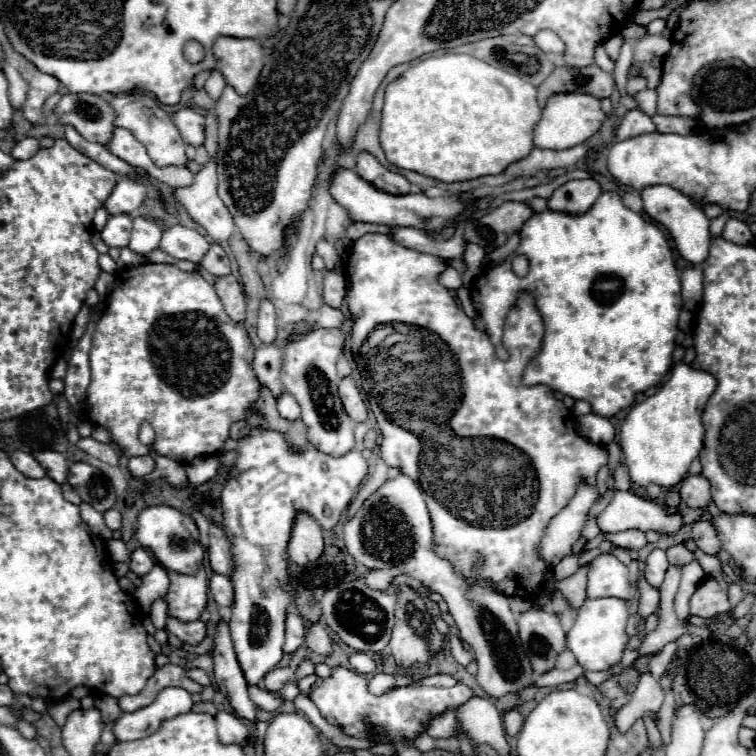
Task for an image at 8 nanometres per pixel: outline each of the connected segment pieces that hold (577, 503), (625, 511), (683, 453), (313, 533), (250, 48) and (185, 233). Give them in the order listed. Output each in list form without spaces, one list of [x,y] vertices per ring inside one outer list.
[[[579,484],[577,494],[571,502],[549,522],[545,538],[539,544],[539,556],[547,566],[555,566],[563,556],[567,556],[581,536],[587,520],[587,512],[597,500],[597,488],[589,484]]]
[[[613,492],[611,502],[597,518],[597,524],[603,532],[623,532],[631,528],[659,530],[665,534],[675,534],[683,522],[679,514],[667,514],[665,506],[657,500],[639,498],[633,492]]]
[[[679,362],[657,394],[631,406],[619,432],[619,446],[625,454],[625,464],[633,484],[641,488],[647,488],[649,484],[673,488],[687,476],[691,462],[703,448],[705,428],[701,424],[701,412],[715,386],[717,380],[711,374],[693,370]]]
[[[299,512],[299,516],[295,516],[295,528],[291,528],[291,540],[287,544],[289,558],[299,566],[307,566],[323,554],[323,548],[325,544],[321,526],[313,516]]]
[[[223,36],[213,44],[213,54],[217,58],[217,70],[235,92],[247,94],[253,90],[263,70],[263,46],[259,40]]]
[[[177,224],[163,232],[159,248],[165,250],[167,254],[171,254],[173,258],[181,258],[181,260],[199,264],[209,250],[209,242],[197,230]]]

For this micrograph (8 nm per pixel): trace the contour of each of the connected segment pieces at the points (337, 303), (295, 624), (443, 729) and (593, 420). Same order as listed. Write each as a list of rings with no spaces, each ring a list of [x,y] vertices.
[[[339,270],[325,272],[325,282],[323,282],[323,302],[331,308],[341,308],[343,298],[347,292],[347,280],[345,274]]]
[[[295,606],[289,608],[287,618],[285,618],[285,644],[283,652],[295,652],[305,640],[305,626],[301,620],[301,614],[297,612]]]
[[[433,718],[429,728],[427,728],[427,734],[433,736],[433,738],[453,738],[457,734],[457,720],[455,718]]]
[[[585,414],[577,420],[579,424],[579,432],[581,436],[589,438],[595,444],[605,444],[605,440],[613,440],[615,438],[615,428],[609,422],[609,418],[597,416],[597,414]]]

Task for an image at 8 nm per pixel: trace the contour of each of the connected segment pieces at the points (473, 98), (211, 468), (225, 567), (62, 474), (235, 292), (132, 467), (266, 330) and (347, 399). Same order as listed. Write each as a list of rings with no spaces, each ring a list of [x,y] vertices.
[[[469,54],[423,58],[385,88],[379,132],[381,148],[393,166],[413,170],[441,182],[501,174],[509,164],[525,158],[533,150],[533,128],[541,120],[535,87],[539,88]]]
[[[199,456],[187,464],[187,478],[191,484],[203,484],[217,474],[219,466],[221,462],[217,456]]]
[[[217,524],[209,526],[209,562],[211,570],[223,576],[231,576],[233,572],[233,556],[231,556],[231,542],[227,540],[223,528]]]
[[[43,450],[43,452],[35,452],[37,462],[47,470],[47,476],[51,480],[55,480],[57,484],[63,484],[67,480],[67,460],[59,454],[59,452],[51,452],[51,450]]]
[[[227,274],[227,276],[217,276],[215,278],[215,290],[225,306],[225,312],[231,316],[231,320],[235,322],[243,322],[245,320],[245,306],[247,306],[247,298],[243,292],[243,284],[235,274]]]
[[[147,454],[147,456],[133,456],[129,458],[129,472],[133,476],[147,476],[151,474],[155,468],[155,460]]]
[[[269,300],[261,302],[261,316],[257,322],[257,336],[263,344],[273,344],[277,338],[277,326],[275,326],[275,306]]]
[[[351,376],[343,378],[341,384],[339,384],[339,396],[341,396],[341,402],[347,410],[347,414],[357,420],[357,422],[365,422],[367,420],[367,408],[365,408],[365,402],[361,400],[359,396],[359,390],[353,382]]]

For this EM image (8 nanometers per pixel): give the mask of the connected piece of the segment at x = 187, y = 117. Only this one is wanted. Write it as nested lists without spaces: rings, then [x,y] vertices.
[[[181,108],[173,116],[175,126],[181,132],[181,138],[191,146],[201,146],[205,140],[205,116],[195,108]]]

